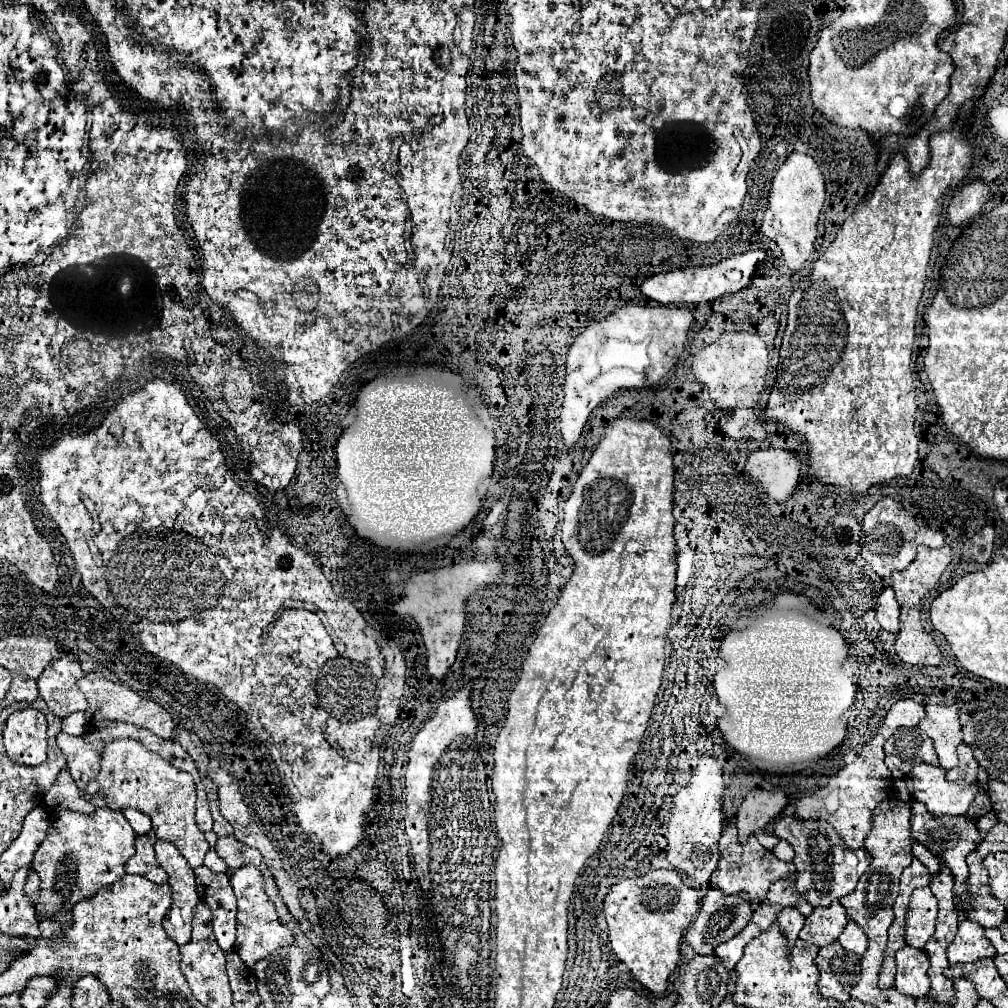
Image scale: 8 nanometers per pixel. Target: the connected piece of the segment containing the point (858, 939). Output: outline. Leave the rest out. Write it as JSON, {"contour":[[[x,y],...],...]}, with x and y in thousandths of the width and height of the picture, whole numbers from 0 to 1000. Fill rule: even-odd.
{"contour":[[[845,914],[839,918],[839,922],[835,924],[835,928],[831,930],[831,936],[849,947],[857,947],[859,939],[861,939],[861,932],[857,930],[857,924],[853,920],[849,920]]]}

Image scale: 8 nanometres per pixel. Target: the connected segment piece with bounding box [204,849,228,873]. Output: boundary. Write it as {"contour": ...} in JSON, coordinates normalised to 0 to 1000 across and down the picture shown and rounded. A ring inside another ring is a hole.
{"contour":[[[208,842],[208,844],[204,846],[202,858],[204,858],[206,862],[210,862],[210,864],[222,864],[222,866],[224,866],[224,862],[226,862],[226,858],[222,858],[222,854],[218,854],[218,852],[214,850],[214,844],[212,844],[212,842]]]}

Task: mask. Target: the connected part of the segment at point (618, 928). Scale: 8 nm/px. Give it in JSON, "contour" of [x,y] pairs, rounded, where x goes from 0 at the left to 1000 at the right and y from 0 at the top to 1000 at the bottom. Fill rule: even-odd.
{"contour":[[[647,862],[641,868],[617,872],[607,878],[599,892],[599,910],[611,949],[621,955],[627,967],[651,987],[661,983],[663,969],[675,951],[677,926],[690,908],[692,886],[687,880],[681,880],[677,868],[667,862]]]}

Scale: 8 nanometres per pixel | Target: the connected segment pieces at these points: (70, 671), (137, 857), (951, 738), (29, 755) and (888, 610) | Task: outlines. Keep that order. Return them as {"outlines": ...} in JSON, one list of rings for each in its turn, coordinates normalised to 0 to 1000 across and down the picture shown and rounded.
{"outlines":[[[[62,652],[42,666],[38,672],[40,691],[54,709],[65,711],[73,705],[85,705],[85,691],[75,682],[75,676],[81,672],[83,666],[79,664],[79,658],[69,652]]],[[[149,824],[145,828],[135,828],[135,846],[129,850],[125,858],[125,866],[131,868],[141,868],[153,876],[165,876],[165,864],[157,858],[155,848],[153,848],[153,836],[155,836],[155,826]]],[[[919,699],[919,709],[911,721],[925,733],[931,747],[931,755],[937,763],[950,761],[948,741],[954,737],[954,723],[950,717],[948,701],[938,699]]],[[[22,703],[12,707],[4,721],[4,743],[10,743],[10,753],[22,759],[44,757],[46,723],[46,711],[36,703]]],[[[883,580],[877,582],[873,592],[869,592],[869,612],[873,612],[873,620],[877,624],[885,624],[885,628],[891,628],[891,598],[887,594],[887,586]]]]}

